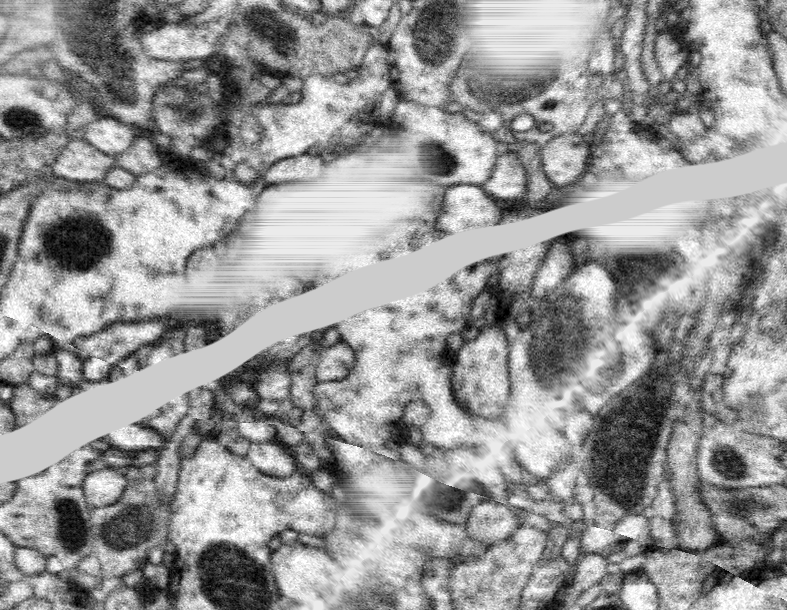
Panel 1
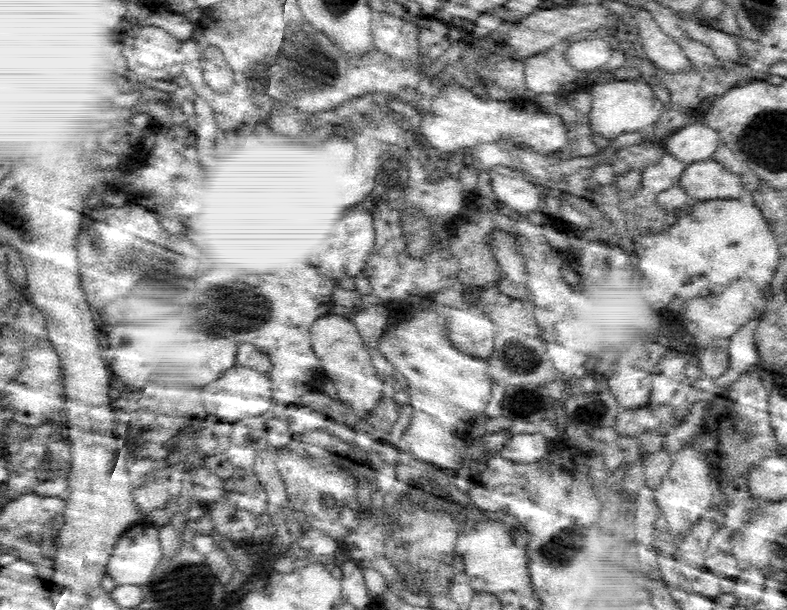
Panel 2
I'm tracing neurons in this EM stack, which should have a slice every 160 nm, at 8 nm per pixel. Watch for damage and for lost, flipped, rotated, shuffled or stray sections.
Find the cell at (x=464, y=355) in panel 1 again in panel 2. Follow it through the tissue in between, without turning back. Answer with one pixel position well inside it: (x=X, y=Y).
(x=346, y=358)

